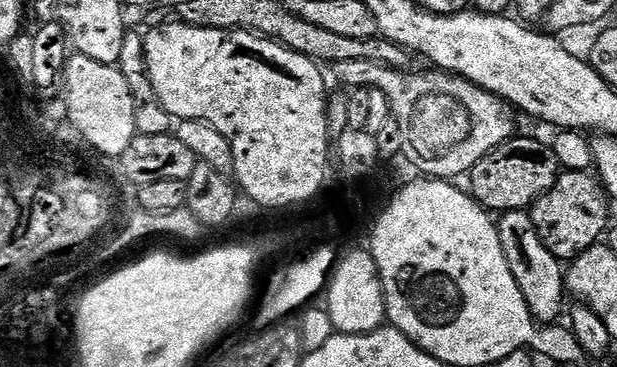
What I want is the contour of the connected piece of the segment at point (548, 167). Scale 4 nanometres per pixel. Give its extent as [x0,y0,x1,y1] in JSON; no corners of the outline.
[469,136,561,214]

